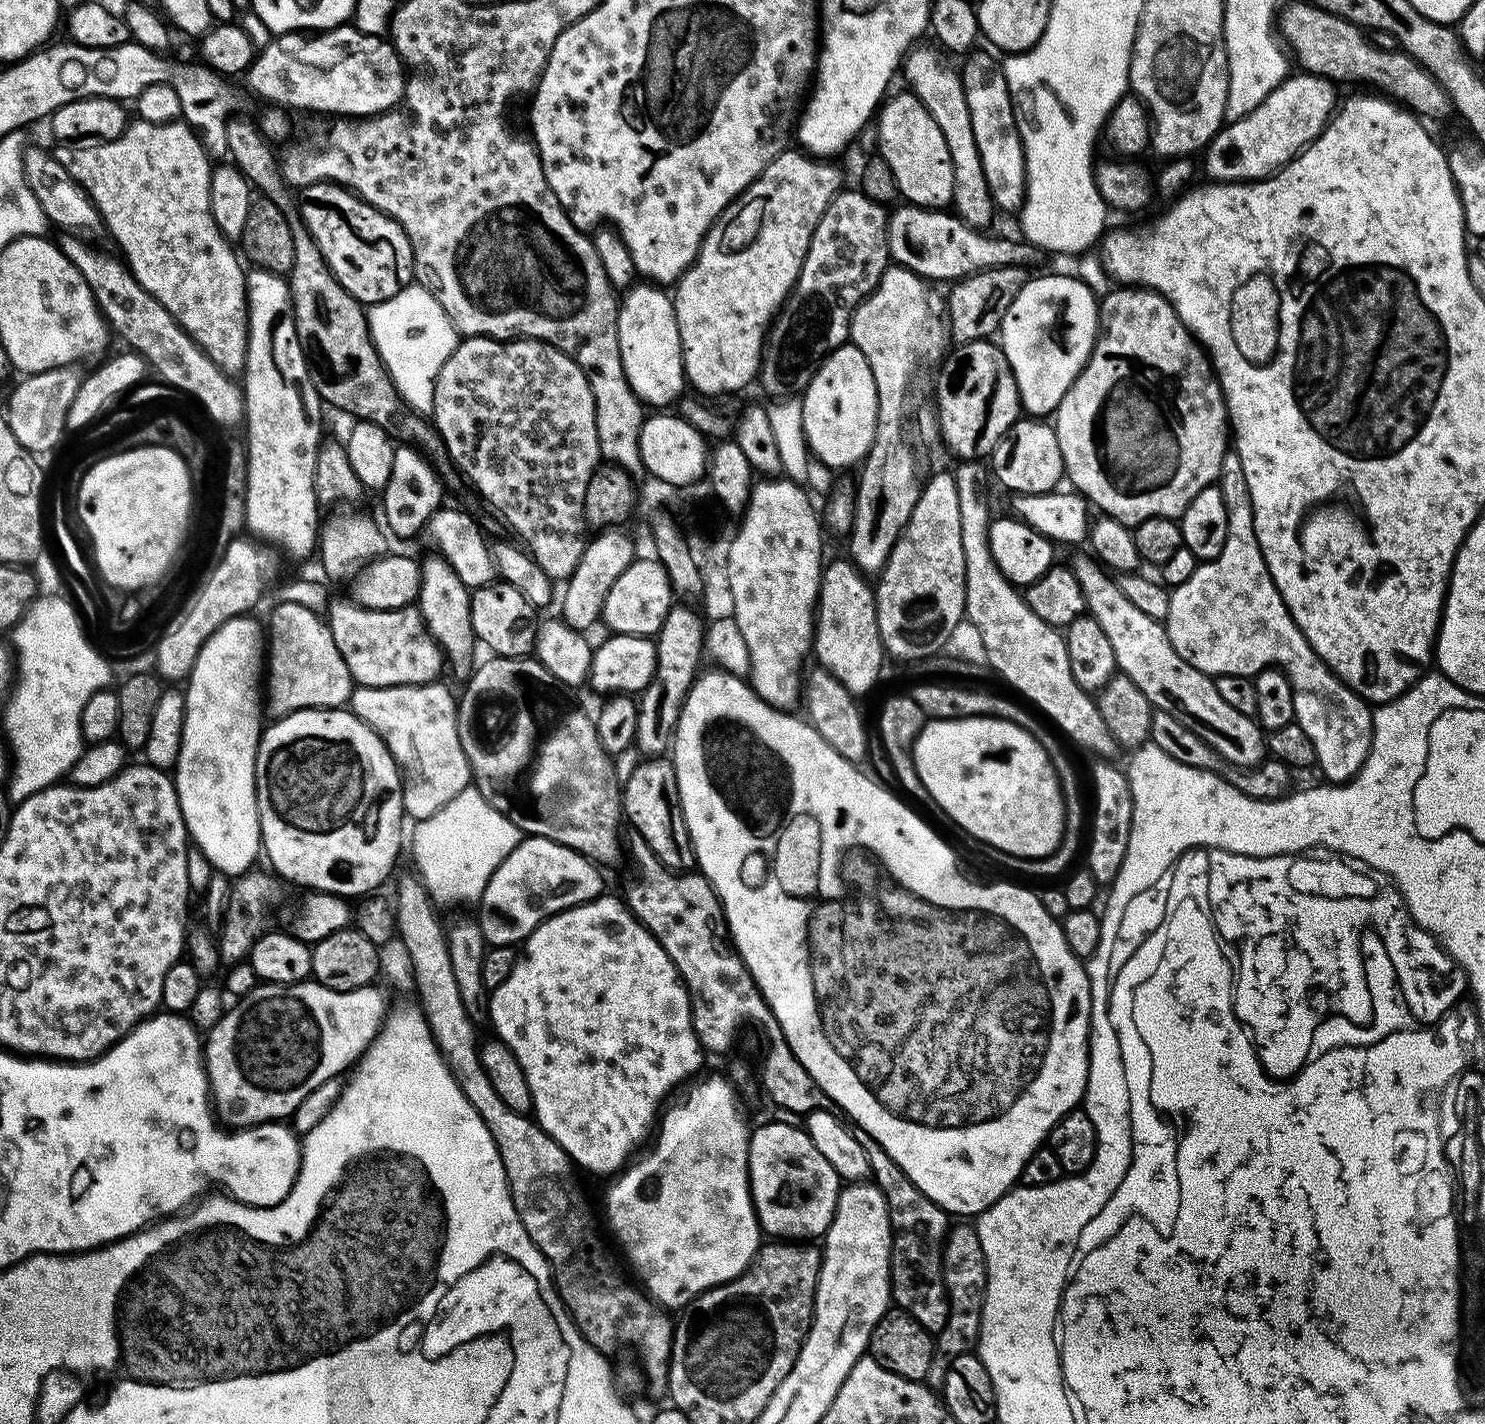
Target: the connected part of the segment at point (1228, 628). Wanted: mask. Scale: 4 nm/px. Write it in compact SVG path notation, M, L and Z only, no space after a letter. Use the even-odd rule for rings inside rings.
M1229 450L1224 455L1222 462L1222 470L1218 487L1222 490L1222 502L1226 502L1226 546L1222 546L1222 554L1218 554L1216 560L1205 560L1197 563L1194 574L1190 574L1190 578L1186 578L1186 582L1175 585L1168 593L1168 613L1163 620L1164 629L1168 631L1170 642L1174 646L1174 650L1178 650L1178 654L1182 654L1184 660L1188 660L1198 670L1202 670L1207 676L1218 677L1224 675L1238 675L1254 678L1264 668L1278 668L1286 674L1286 678L1290 682L1290 686L1294 690L1294 710L1296 711L1295 723L1302 726L1302 730L1306 734L1306 738L1310 738L1310 746L1314 746L1314 754L1316 755L1316 764L1325 781L1334 784L1347 784L1353 776L1358 774L1358 770L1366 762L1366 758L1370 754L1370 746L1372 745L1372 708L1367 700L1360 697L1354 690L1350 690L1340 681L1330 670L1330 666L1326 666L1326 662L1322 662L1322 658L1318 658L1318 654L1314 650L1314 646L1310 646L1310 642L1306 642L1306 634L1302 634L1302 630L1298 630L1298 626L1294 622L1294 618L1290 618L1290 610L1286 606L1286 602L1282 602L1282 594L1278 594L1278 586L1274 586L1274 578L1270 578L1270 570L1266 566L1266 562L1262 558L1262 550L1258 546L1258 534L1254 534L1254 510L1250 502L1250 486L1246 486L1246 474L1242 474L1242 462L1238 458L1238 454L1234 450Z

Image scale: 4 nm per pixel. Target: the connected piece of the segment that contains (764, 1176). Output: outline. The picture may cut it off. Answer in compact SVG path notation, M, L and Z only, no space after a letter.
M779 1122L753 1127L748 1141L748 1184L752 1188L752 1205L756 1208L756 1220L769 1237L784 1242L808 1242L823 1237L834 1218L836 1203L840 1197L842 1181L840 1175L818 1154L804 1128L786 1126Z

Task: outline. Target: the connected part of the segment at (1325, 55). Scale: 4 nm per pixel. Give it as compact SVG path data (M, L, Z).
M1285 3L1278 12L1278 32L1295 63L1297 60L1304 67L1301 69L1309 75L1321 76L1340 84L1346 80L1368 82L1425 119L1444 120L1453 115L1448 93L1417 60L1403 50L1391 52L1376 48L1355 24L1316 7L1315 3Z

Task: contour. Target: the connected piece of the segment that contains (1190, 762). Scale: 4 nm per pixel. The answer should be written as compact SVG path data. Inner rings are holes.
M1153 711L1152 721L1150 722L1150 742L1162 750L1162 754L1170 754L1174 762L1182 762L1182 766L1194 766L1203 772L1222 773L1229 784L1233 784L1242 794L1246 794L1255 800L1278 800L1289 791L1288 775L1290 769L1281 760L1265 759L1264 763L1254 768L1233 768L1226 767L1224 760L1212 749L1209 744L1202 742L1194 730L1189 730L1174 718L1174 714Z

